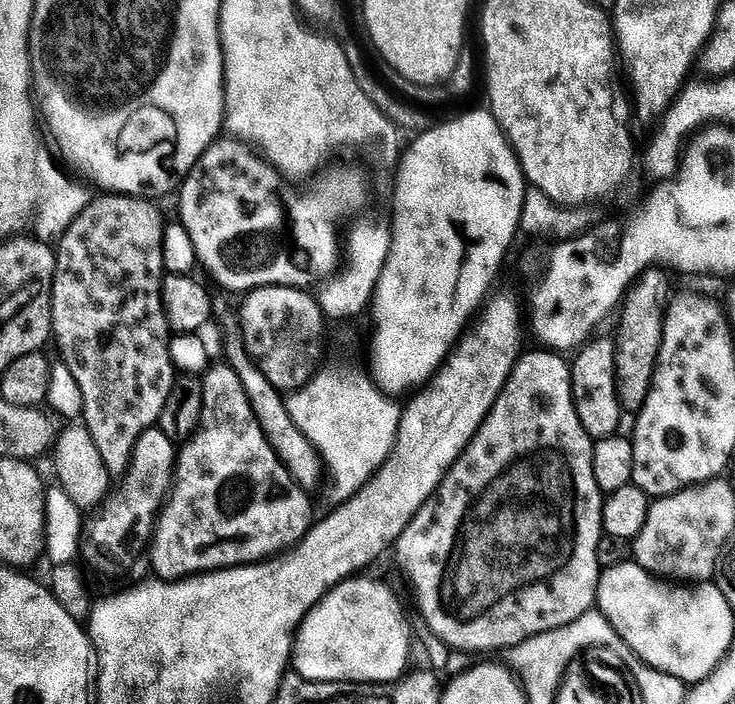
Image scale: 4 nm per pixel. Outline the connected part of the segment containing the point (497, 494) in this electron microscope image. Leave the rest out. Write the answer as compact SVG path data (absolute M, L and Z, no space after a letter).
M551 350L528 352L513 363L512 372L505 382L504 389L497 400L485 414L484 420L466 446L463 453L442 478L441 484L427 502L414 514L412 521L402 530L396 540L394 552L402 571L408 575L412 583L412 592L416 595L416 604L428 623L428 628L448 648L457 648L460 652L496 652L499 648L511 650L522 642L534 638L538 634L546 634L558 630L562 626L570 626L578 618L597 607L596 595L600 585L602 571L598 562L598 546L604 535L602 510L605 493L601 492L597 480L594 479L593 439L584 429L578 418L578 410L574 410L572 397L572 370L569 361L561 353Z

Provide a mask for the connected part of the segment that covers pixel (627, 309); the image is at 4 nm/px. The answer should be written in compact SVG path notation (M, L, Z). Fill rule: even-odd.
M648 266L641 271L635 283L628 288L618 312L620 329L614 333L616 389L620 394L620 404L625 413L639 414L650 394L654 370L662 350L664 320L668 317L670 297L673 295L672 284L667 276L669 273L663 267L662 269L654 267Z

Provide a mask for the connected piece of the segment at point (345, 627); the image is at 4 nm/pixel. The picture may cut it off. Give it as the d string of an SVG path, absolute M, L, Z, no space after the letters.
M357 574L341 580L300 623L294 636L294 672L304 680L318 683L395 684L409 671L413 641L399 598L382 581Z

